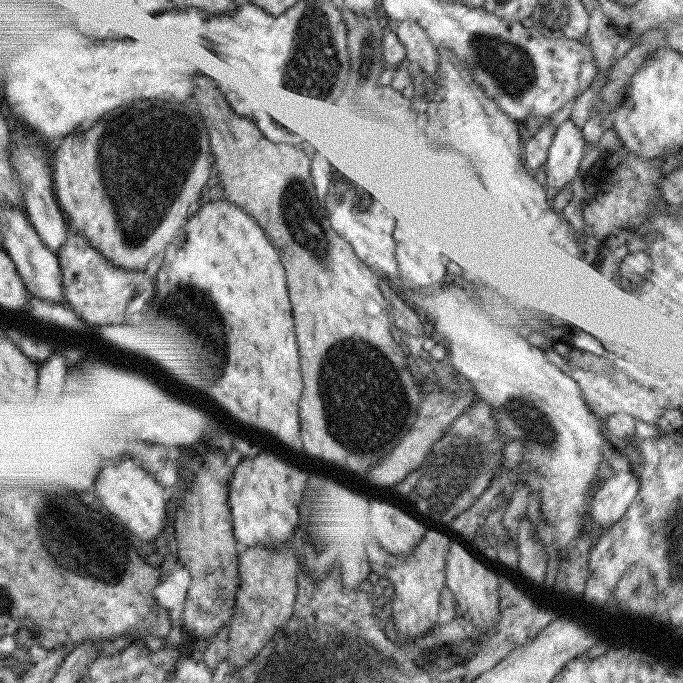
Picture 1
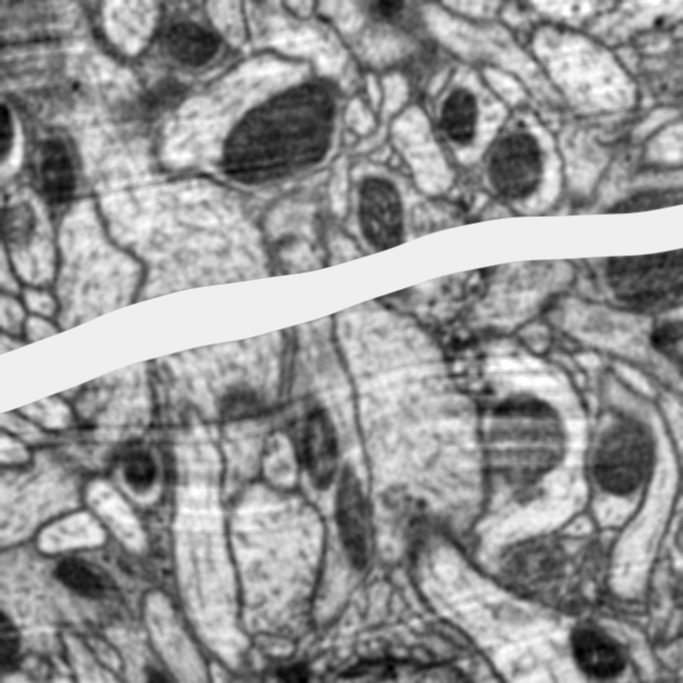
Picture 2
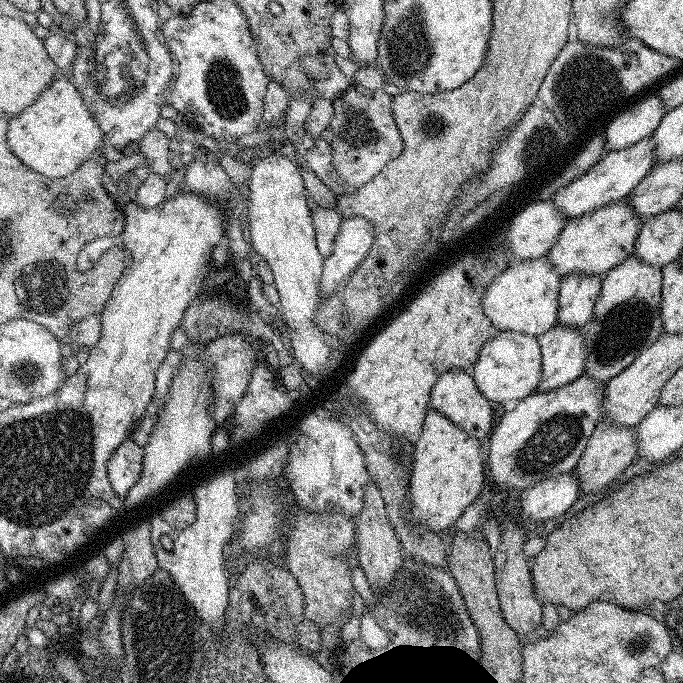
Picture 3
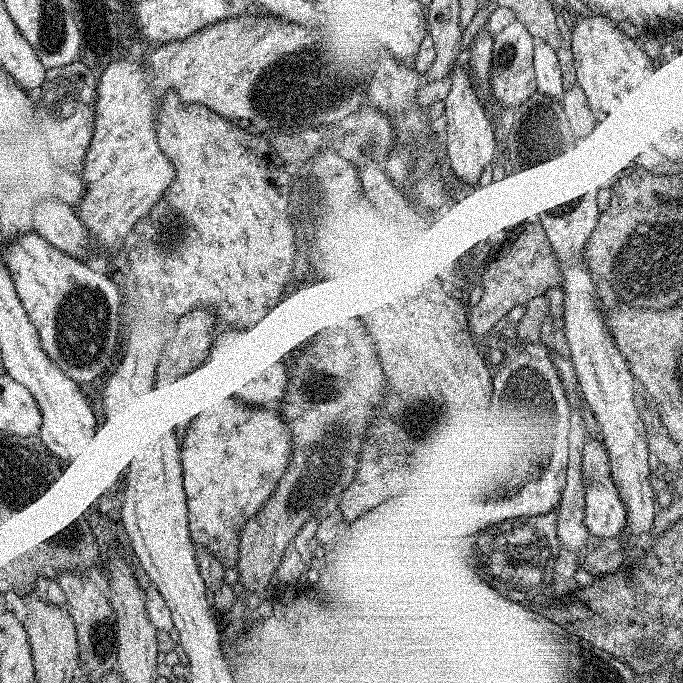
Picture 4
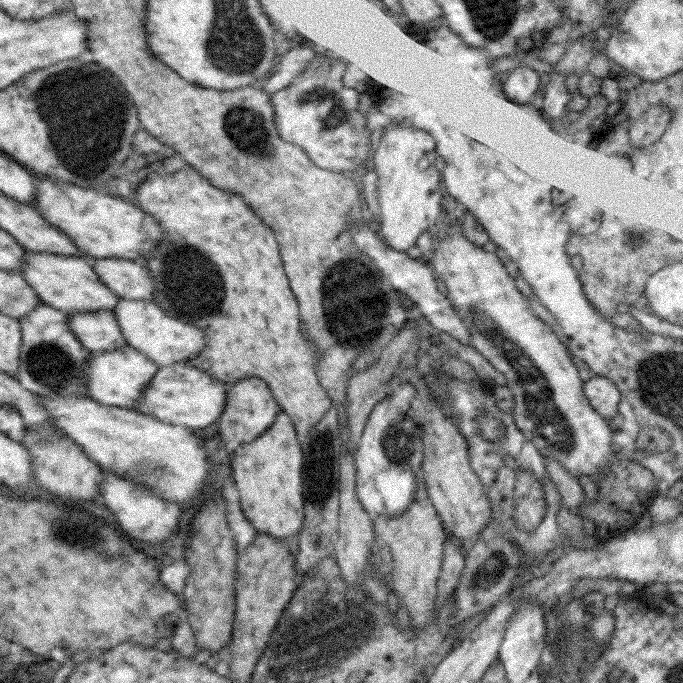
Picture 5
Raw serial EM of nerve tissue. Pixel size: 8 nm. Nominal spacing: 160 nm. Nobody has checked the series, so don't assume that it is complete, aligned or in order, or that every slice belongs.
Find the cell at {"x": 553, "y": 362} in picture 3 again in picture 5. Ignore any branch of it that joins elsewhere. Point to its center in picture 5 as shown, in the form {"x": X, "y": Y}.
{"x": 119, "y": 376}

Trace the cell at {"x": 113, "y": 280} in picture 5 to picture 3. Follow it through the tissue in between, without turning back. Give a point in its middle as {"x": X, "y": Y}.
{"x": 532, "y": 232}

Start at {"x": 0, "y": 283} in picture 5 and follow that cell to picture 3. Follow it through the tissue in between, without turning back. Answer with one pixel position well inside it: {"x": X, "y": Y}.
{"x": 661, "y": 240}

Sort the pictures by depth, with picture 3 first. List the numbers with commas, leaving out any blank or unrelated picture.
3, 5, 1, 4, 2

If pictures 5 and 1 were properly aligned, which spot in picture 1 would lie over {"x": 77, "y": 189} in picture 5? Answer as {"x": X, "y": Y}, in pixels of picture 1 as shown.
{"x": 118, "y": 260}

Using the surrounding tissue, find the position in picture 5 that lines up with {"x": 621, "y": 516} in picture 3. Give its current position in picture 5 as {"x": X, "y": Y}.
{"x": 87, "y": 569}

